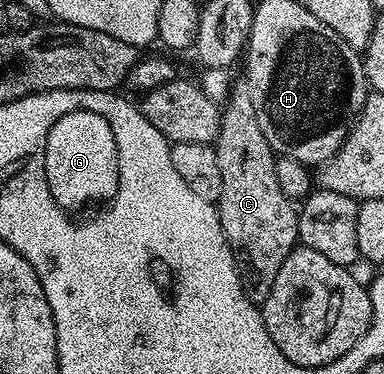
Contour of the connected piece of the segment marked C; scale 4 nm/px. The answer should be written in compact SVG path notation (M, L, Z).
M245 82L235 83L230 95L221 105L222 117L220 130L214 144L216 158L220 162L220 198L216 202L220 226L224 230L226 240L234 255L234 262L242 277L242 286L251 304L261 306L268 298L268 290L272 290L272 282L276 282L276 274L280 266L284 266L284 258L299 243L298 213L290 197L280 190L280 182L276 182L276 153L270 147L268 138L264 138L264 130L260 130L260 122L256 122L256 106L252 106L250 86Z

